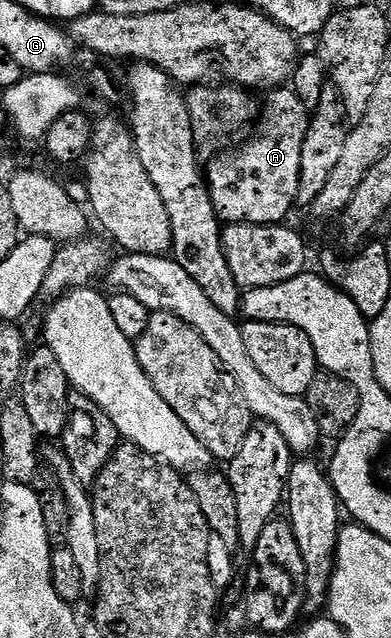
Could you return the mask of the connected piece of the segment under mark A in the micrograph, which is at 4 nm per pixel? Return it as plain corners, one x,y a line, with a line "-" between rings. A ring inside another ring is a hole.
284,85
268,95
271,96
267,103
265,99
262,104
261,118
257,123
260,135
248,143
240,142
234,149
216,154
208,162
212,163
205,167
213,209
227,225
279,225
297,207
301,181
301,145
305,145
305,133
309,133
311,111
290,86

